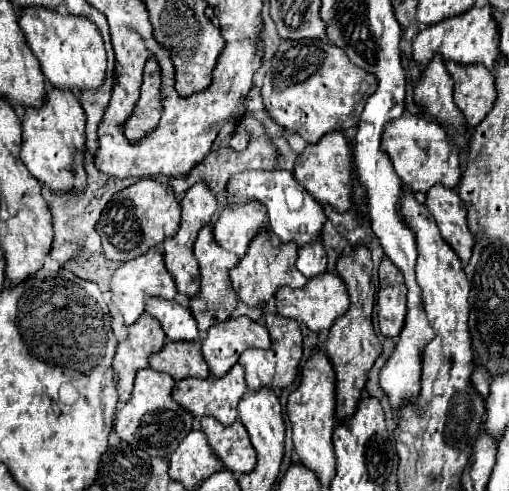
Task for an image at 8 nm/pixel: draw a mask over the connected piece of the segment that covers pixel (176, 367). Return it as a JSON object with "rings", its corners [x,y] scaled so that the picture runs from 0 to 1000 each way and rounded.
{"rings":[[[330,697],[318,717],[295,725],[295,749],[334,762],[346,778],[389,766],[409,770],[413,754],[397,725],[397,697]]]}

